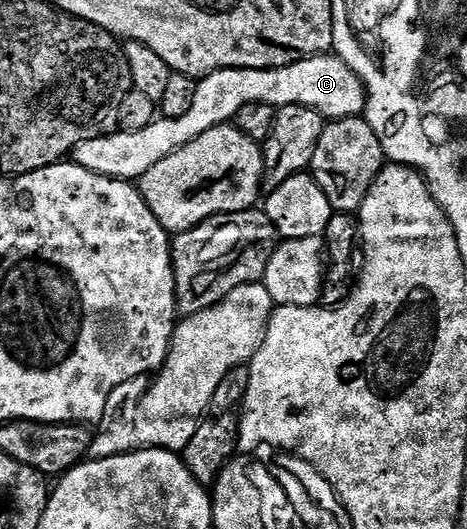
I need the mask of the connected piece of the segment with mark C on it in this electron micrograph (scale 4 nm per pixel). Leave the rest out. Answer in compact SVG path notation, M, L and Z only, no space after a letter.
M331 52L318 54L272 70L223 69L198 79L191 102L182 112L183 122L187 122L189 128L190 142L204 134L210 126L222 126L234 119L235 113L245 104L254 102L276 108L313 108L327 120L362 115L365 110L365 84L344 64L342 57L334 58L333 55Z

